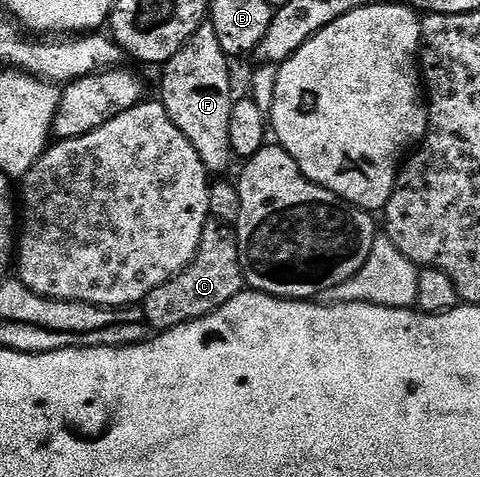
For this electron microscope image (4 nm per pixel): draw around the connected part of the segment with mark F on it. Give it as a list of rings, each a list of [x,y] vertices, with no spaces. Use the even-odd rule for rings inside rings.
[[[205,23],[202,27],[198,27],[198,31],[194,31],[194,35],[190,35],[190,39],[186,39],[182,51],[178,51],[174,59],[170,59],[162,66],[161,73],[164,74],[160,77],[160,94],[158,94],[160,104],[166,107],[166,115],[170,115],[174,127],[178,127],[178,131],[182,131],[186,139],[190,139],[194,151],[198,151],[202,163],[212,175],[224,175],[228,164],[234,161],[230,147],[230,111],[234,94],[232,94],[232,73],[228,70],[228,65],[230,58],[219,46],[218,35],[214,35],[214,27],[210,23]]]

